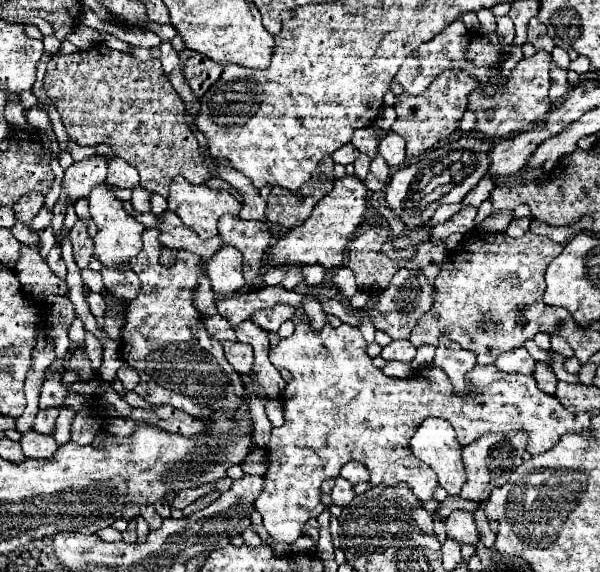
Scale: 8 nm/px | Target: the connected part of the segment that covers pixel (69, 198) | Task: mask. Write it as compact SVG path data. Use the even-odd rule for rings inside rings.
M92 156L82 162L76 162L64 172L62 192L54 206L54 218L52 218L52 228L56 232L64 224L66 206L76 204L80 198L88 198L94 186L106 182L106 172L108 172L108 164L100 156Z

